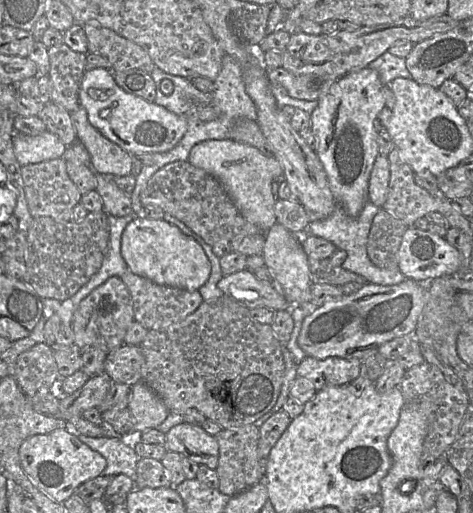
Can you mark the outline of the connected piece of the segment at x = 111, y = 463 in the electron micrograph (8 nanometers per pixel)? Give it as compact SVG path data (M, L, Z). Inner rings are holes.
M76 436L92 450L100 453L107 461L104 476L126 475L136 482L138 455L134 451L133 438Z

